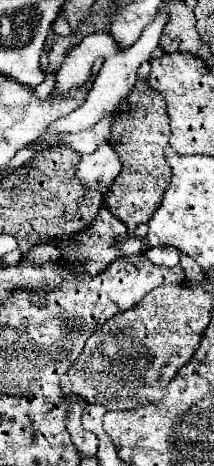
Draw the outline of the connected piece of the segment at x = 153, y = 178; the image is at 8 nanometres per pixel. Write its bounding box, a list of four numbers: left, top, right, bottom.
[104,142,170,236]

